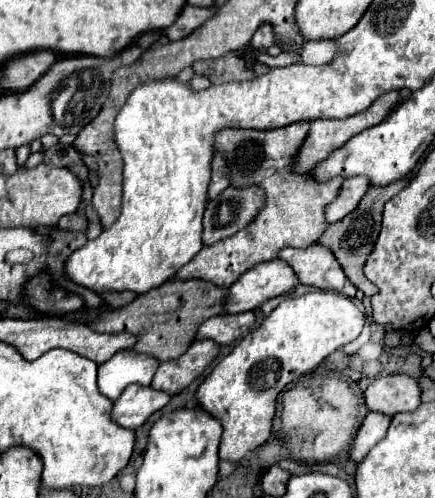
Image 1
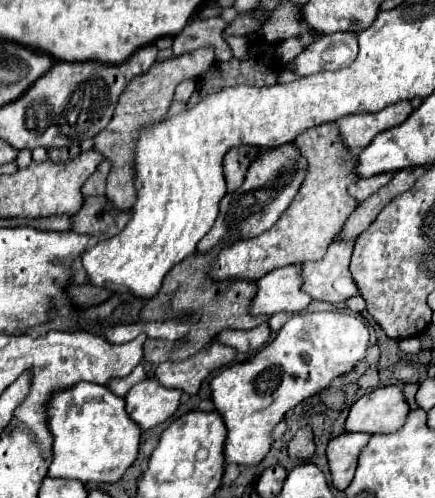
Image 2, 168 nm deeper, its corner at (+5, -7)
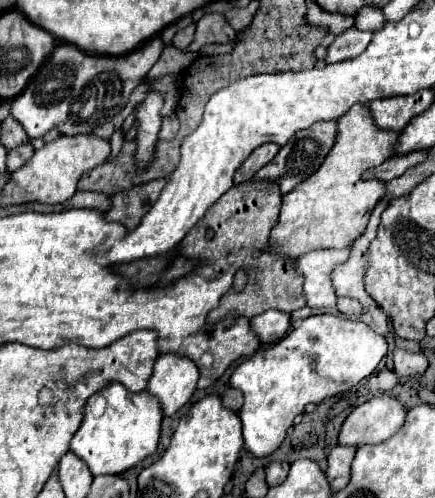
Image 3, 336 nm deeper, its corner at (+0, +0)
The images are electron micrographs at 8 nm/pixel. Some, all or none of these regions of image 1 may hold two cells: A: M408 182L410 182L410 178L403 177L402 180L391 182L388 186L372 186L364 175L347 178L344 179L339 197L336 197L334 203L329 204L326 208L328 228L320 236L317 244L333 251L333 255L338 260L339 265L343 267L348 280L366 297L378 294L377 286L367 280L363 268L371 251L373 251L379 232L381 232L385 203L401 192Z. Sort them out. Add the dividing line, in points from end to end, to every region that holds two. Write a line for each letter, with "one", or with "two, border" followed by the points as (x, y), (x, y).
A: two, border (371, 184), (349, 213), (338, 221), (328, 223)

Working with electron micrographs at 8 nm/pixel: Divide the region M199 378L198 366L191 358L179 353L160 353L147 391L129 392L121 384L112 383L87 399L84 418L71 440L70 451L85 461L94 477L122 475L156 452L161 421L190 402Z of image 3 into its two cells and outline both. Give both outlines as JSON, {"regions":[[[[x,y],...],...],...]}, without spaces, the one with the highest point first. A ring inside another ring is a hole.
{"regions":[[[[160,353],[146,392],[160,401],[164,417],[171,417],[190,402],[200,378],[198,366],[179,353]]],[[[112,383],[87,399],[81,426],[75,431],[70,451],[82,458],[94,477],[122,475],[157,450],[164,412],[151,392],[129,392]]]]}

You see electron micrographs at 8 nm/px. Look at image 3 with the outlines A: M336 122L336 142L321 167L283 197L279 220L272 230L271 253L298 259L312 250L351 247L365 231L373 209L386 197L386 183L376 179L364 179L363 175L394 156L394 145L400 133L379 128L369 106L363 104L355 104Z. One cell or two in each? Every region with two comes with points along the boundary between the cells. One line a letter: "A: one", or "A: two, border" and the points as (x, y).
A: one

